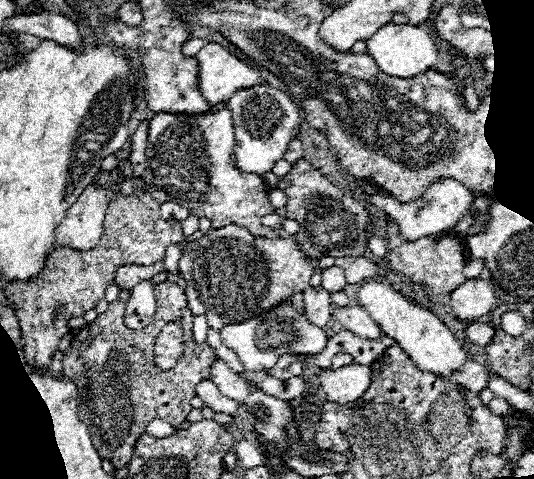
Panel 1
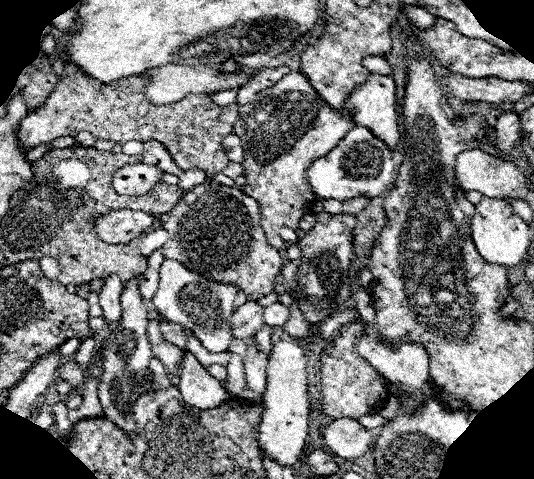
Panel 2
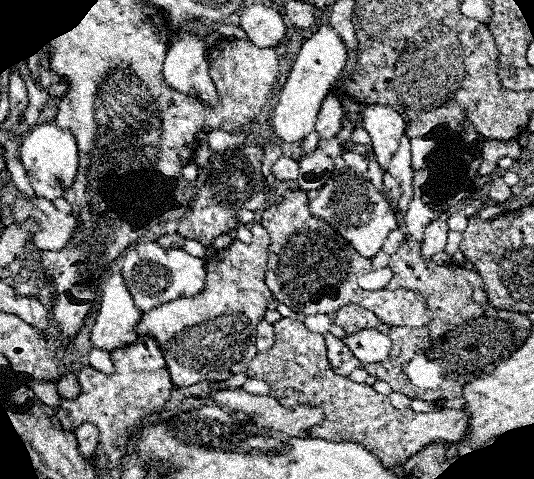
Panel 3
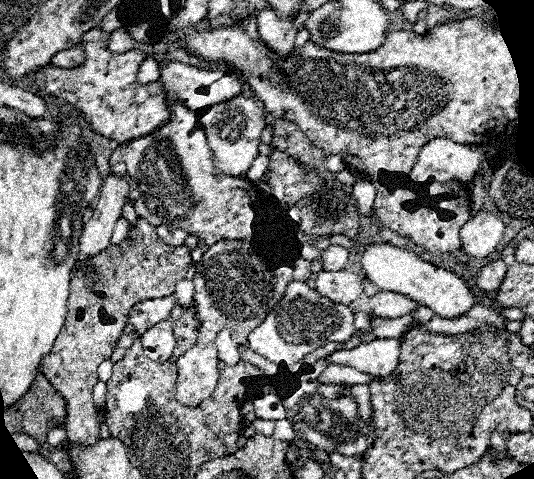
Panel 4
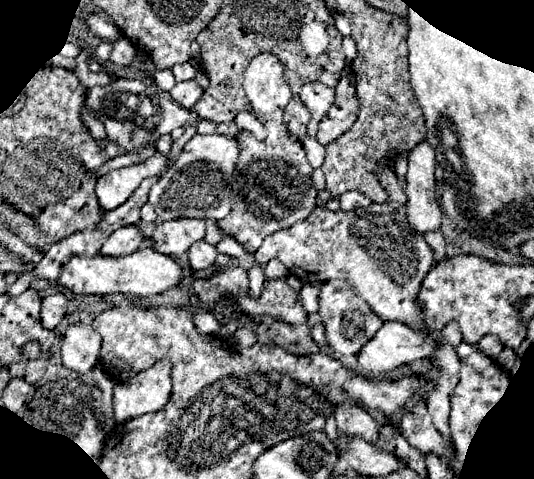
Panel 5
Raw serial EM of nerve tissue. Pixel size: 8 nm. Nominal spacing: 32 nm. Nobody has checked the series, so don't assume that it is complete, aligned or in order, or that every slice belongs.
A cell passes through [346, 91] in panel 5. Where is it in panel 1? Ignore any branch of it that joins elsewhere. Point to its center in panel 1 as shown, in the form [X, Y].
[127, 276]

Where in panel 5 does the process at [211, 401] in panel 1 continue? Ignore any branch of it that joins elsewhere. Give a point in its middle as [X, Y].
[185, 94]

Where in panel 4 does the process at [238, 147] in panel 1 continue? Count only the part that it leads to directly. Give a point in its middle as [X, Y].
[233, 127]

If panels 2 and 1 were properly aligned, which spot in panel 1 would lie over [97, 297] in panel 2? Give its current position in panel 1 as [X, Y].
[209, 410]

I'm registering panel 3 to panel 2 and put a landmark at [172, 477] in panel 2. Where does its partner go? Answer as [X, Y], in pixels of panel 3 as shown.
[442, 53]

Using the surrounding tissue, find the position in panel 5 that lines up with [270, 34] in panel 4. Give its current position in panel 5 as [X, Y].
[360, 423]

